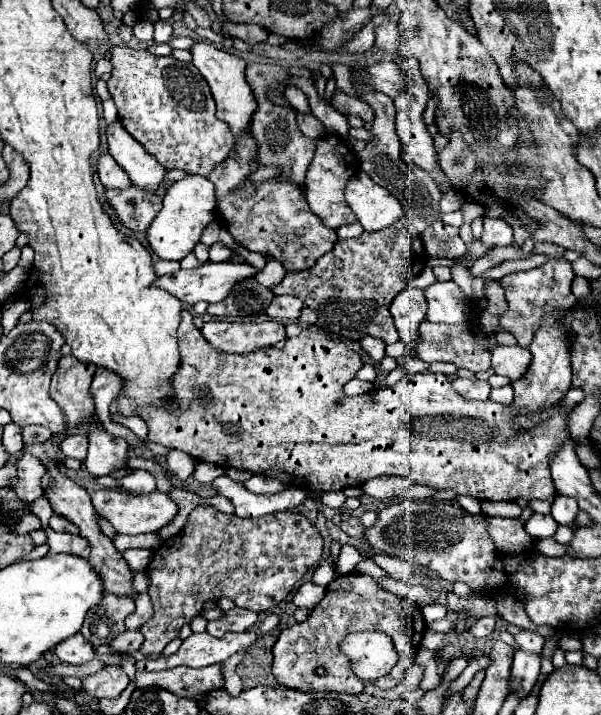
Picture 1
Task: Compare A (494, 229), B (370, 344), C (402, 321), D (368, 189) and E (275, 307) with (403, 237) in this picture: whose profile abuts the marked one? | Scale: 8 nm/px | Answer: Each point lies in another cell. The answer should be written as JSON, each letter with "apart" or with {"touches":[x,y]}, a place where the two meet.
{"A":"apart","B":{"touches":[374,337]},"C":{"touches":[392,315]},"D":{"touches":[387,227]},"E":{"touches":[296,297]}}

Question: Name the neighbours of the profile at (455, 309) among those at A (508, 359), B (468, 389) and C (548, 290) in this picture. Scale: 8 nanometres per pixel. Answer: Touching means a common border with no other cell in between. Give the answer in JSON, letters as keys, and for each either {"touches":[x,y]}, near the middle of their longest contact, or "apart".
{"A":"apart","B":"apart","C":"apart"}

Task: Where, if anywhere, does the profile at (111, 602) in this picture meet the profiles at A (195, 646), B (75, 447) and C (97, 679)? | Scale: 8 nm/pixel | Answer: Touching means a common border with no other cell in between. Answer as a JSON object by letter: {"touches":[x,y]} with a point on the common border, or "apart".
{"A":"apart","B":"apart","C":"apart"}

